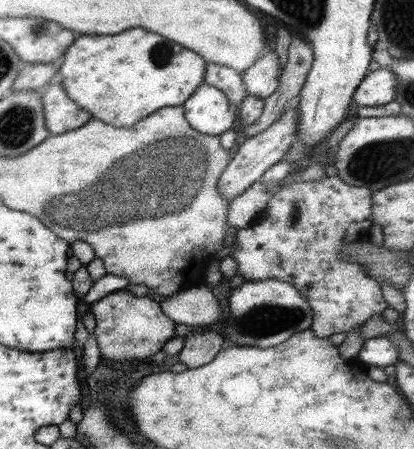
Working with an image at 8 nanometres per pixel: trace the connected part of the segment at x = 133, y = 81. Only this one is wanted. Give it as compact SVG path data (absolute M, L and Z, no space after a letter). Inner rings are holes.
M132 28L110 36L80 36L66 49L60 66L62 85L70 100L93 118L116 128L130 128L166 107L183 106L203 83L207 62L193 50Z

